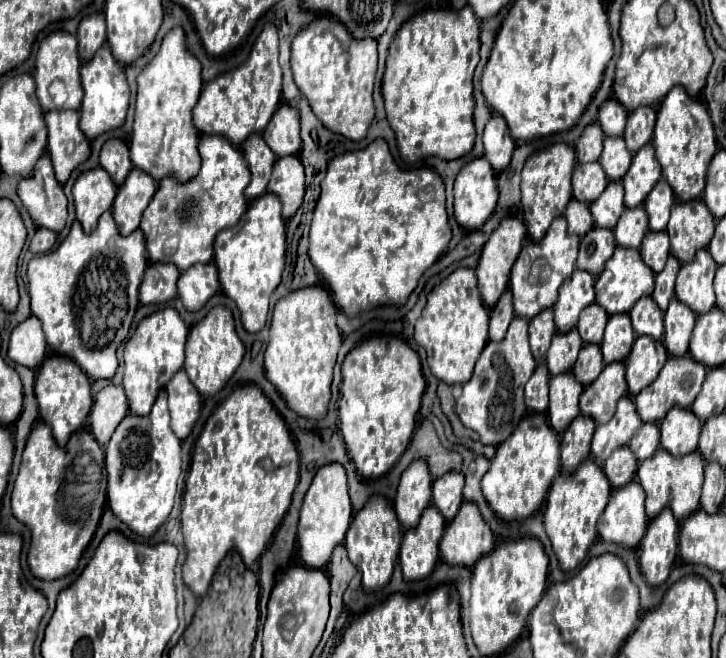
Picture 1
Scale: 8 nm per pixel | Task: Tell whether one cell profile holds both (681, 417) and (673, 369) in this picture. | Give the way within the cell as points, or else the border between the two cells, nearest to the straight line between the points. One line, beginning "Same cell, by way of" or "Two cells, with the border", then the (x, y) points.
Two cells, with the border (658, 422), (662, 421), (662, 418), (666, 416), (666, 414), (670, 411), (670, 408), (673, 408), (674, 406), (678, 405), (684, 408), (690, 408)

